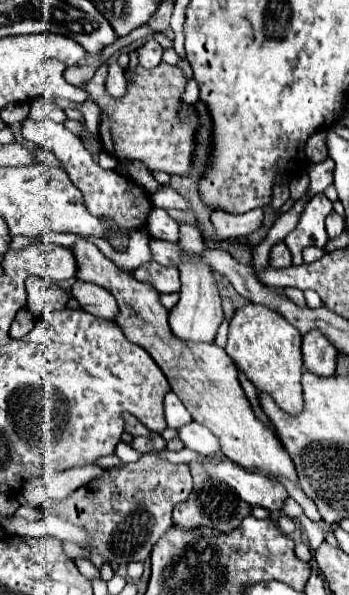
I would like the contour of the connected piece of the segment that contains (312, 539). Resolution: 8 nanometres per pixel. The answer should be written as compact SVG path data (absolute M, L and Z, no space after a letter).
M304 514L301 515L299 521L302 527L306 530L311 549L316 550L325 540L325 535L323 530L316 522L310 520Z

